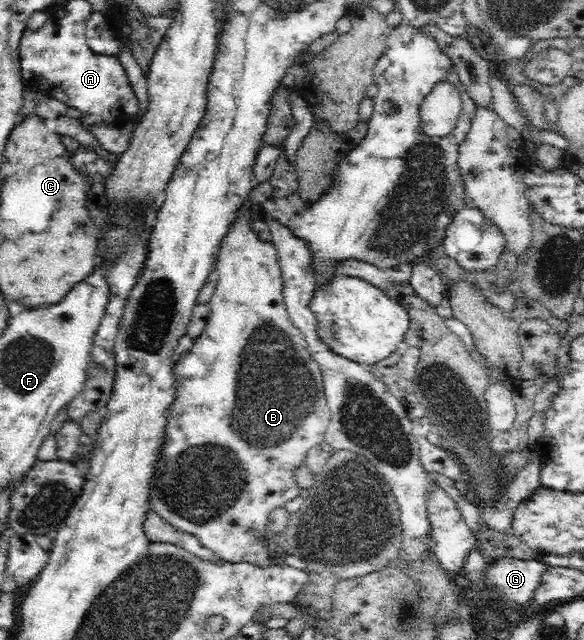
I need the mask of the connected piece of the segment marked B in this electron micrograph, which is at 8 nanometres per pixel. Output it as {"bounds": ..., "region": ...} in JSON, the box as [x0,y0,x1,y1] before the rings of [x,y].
{"bounds":[150,204,330,568],"region":[[[244,204],[239,210],[239,218],[233,222],[233,226],[229,227],[228,233],[223,237],[221,241],[219,252],[217,254],[216,271],[218,272],[219,279],[216,281],[216,287],[212,297],[210,298],[210,313],[208,316],[207,324],[203,329],[203,332],[195,339],[191,350],[188,350],[185,354],[180,355],[175,360],[173,365],[173,374],[175,375],[175,388],[176,397],[172,402],[172,405],[168,408],[167,426],[165,426],[165,441],[163,441],[163,448],[161,448],[161,456],[157,460],[157,466],[153,475],[153,484],[151,484],[151,501],[150,508],[153,509],[165,522],[172,524],[175,528],[182,530],[183,532],[192,534],[199,539],[199,542],[208,548],[211,553],[214,553],[219,557],[220,560],[229,563],[249,562],[250,564],[259,566],[261,568],[271,567],[274,563],[274,555],[272,555],[268,549],[267,544],[269,539],[266,537],[268,534],[267,521],[269,520],[270,512],[277,507],[283,507],[286,502],[292,501],[293,499],[300,496],[301,488],[299,488],[295,474],[295,469],[299,468],[301,464],[306,461],[307,452],[313,449],[315,446],[321,445],[324,442],[324,435],[330,422],[330,410],[327,406],[327,399],[325,399],[325,391],[323,391],[323,377],[320,371],[319,365],[313,360],[312,354],[309,352],[308,344],[304,339],[304,334],[293,323],[290,321],[288,310],[284,303],[284,296],[282,293],[282,272],[280,262],[278,261],[277,249],[272,241],[265,241],[258,238],[254,230],[252,229],[252,211],[253,207],[250,204]]]}

